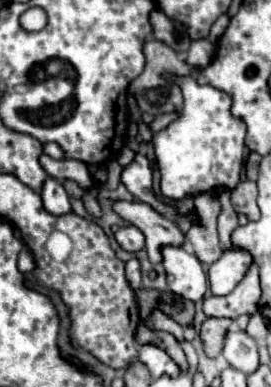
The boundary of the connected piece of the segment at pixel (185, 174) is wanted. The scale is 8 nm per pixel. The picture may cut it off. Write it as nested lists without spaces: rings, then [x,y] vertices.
[[[163,73],[163,79],[173,81],[181,87],[183,109],[177,119],[165,129],[153,133],[153,149],[157,157],[157,167],[161,173],[161,195],[171,201],[181,201],[185,197],[195,197],[199,193],[219,195],[221,191],[233,191],[239,183],[239,173],[243,167],[243,149],[245,149],[245,121],[231,115],[231,97],[225,91],[219,91],[211,85],[199,85],[193,77],[175,77]]]

